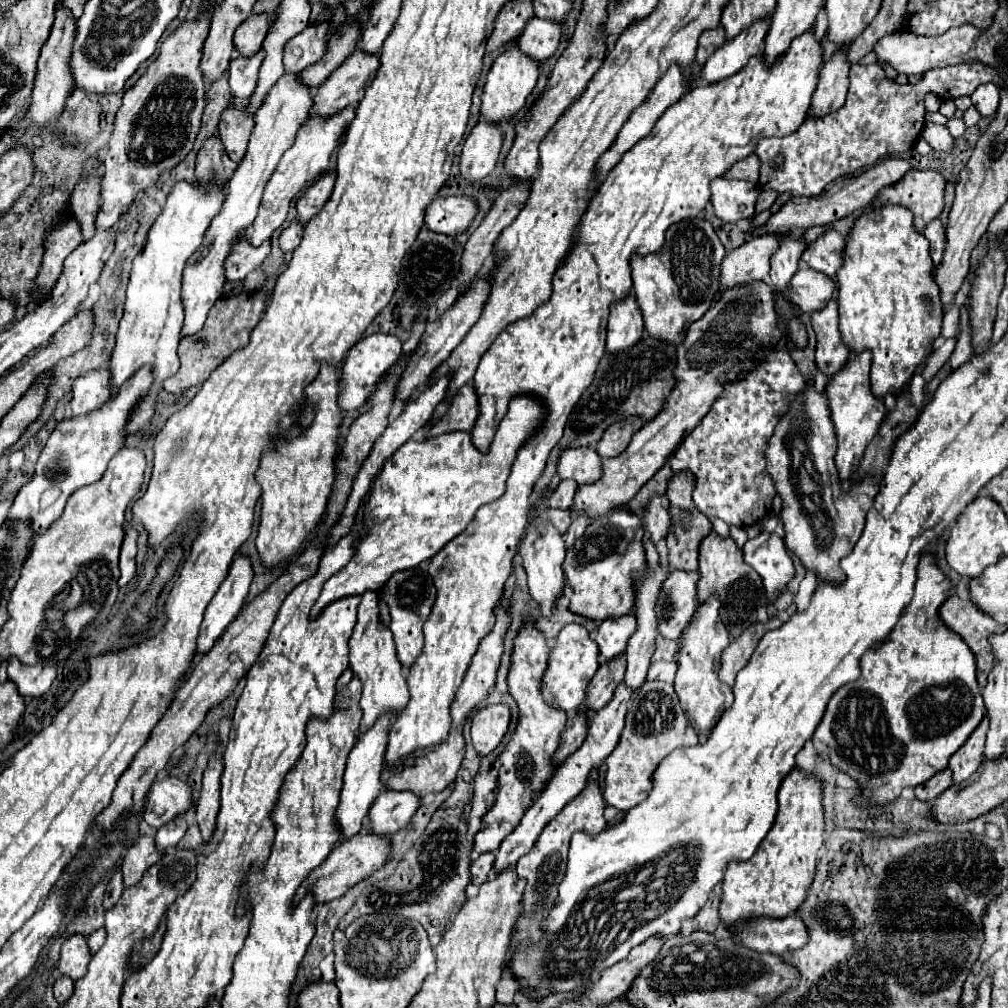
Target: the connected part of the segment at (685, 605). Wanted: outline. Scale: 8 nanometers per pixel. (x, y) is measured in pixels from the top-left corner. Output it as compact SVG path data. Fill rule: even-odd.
M671 571L669 579L663 585L663 597L659 599L659 633L665 639L679 639L683 629L689 625L689 621L693 619L695 611L697 611L697 581L699 581L699 573L697 571Z

